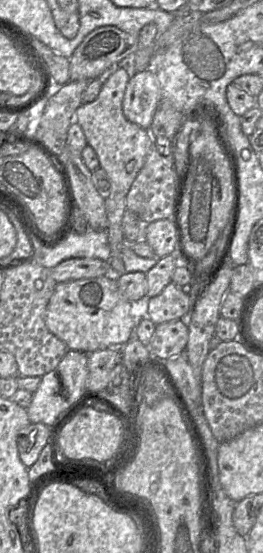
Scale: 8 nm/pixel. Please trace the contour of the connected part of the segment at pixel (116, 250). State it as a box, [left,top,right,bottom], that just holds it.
[75,67,153,276]

